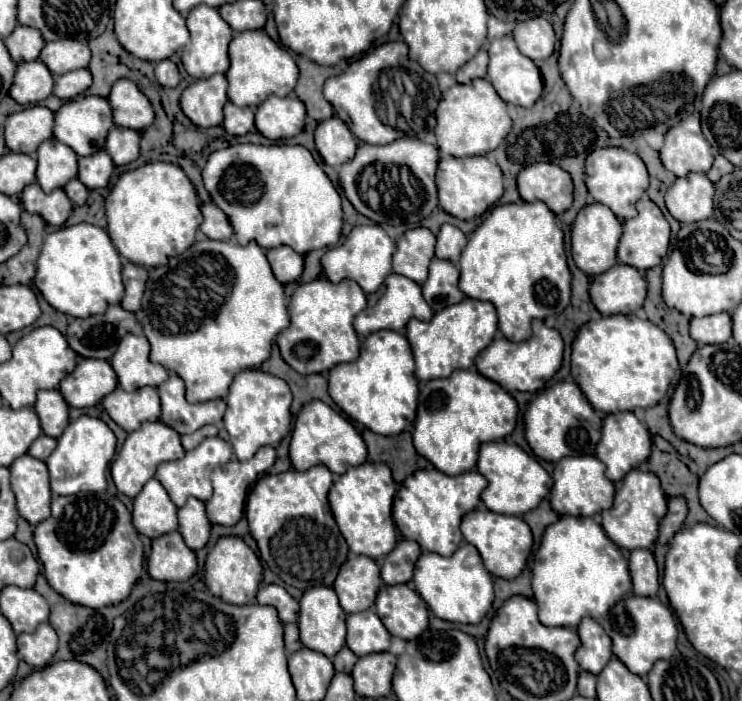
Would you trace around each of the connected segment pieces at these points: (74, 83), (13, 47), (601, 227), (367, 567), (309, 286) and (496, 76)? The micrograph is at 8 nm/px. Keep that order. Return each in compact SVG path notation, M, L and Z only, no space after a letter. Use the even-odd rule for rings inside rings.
M86 68L82 70L74 70L74 72L66 72L62 76L56 78L54 82L54 94L62 100L72 100L78 94L84 94L92 84L92 76Z
M22 24L16 26L16 30L4 38L4 44L16 64L30 62L38 58L38 52L42 50L42 34L36 28L26 28Z
M598 202L584 206L572 224L572 258L576 266L588 276L596 276L612 268L616 264L616 246L620 236L622 236L622 224L610 208Z
M350 556L336 576L334 590L340 598L340 606L344 608L344 612L352 614L368 610L374 604L380 584L380 568L372 558Z
M318 278L300 284L290 298L290 326L278 334L282 358L300 374L328 372L336 364L354 362L358 358L358 334L352 320L366 308L366 294L354 280L338 284L328 278Z
M504 36L504 38L496 38L486 46L488 54L490 54L490 64L488 64L488 78L494 86L494 90L498 92L498 96L508 102L508 104L516 104L516 106L534 106L534 102L540 98L542 94L542 78L540 78L540 70L538 66L524 56L514 38L512 36Z

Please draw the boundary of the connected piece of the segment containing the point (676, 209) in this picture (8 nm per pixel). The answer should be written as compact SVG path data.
M690 172L688 176L678 178L666 192L666 206L670 214L682 222L700 222L708 220L714 212L712 208L714 184L702 172Z

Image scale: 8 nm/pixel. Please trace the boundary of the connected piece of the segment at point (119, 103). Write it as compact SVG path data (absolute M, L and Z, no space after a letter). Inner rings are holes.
M132 80L114 82L108 102L112 106L114 122L118 126L142 132L154 120L154 110L148 96Z

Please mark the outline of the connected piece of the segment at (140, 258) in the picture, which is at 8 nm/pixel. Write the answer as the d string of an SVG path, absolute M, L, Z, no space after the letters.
M148 162L120 174L106 198L106 216L116 250L144 268L162 266L178 252L186 252L202 222L200 200L192 182L180 166L170 162Z

